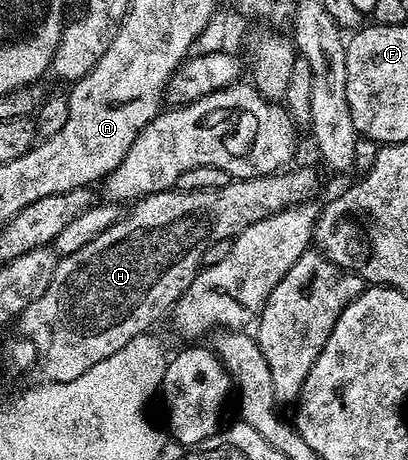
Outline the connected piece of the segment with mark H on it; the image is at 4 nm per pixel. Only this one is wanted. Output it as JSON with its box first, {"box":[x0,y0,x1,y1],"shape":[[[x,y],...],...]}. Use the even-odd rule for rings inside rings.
{"box":[16,167,318,383],"shape":[[[298,167],[295,171],[283,170],[281,173],[273,175],[257,175],[256,178],[250,179],[250,185],[244,185],[244,179],[240,179],[240,185],[230,182],[220,189],[204,189],[203,191],[180,191],[171,189],[169,191],[158,191],[154,195],[147,195],[146,198],[137,200],[133,204],[134,207],[130,212],[126,211],[111,227],[104,229],[98,237],[93,237],[92,241],[88,241],[82,249],[77,249],[76,253],[71,255],[63,255],[57,260],[55,265],[55,273],[43,293],[43,296],[36,301],[32,301],[27,308],[24,308],[22,314],[16,319],[16,325],[22,331],[21,334],[29,339],[30,344],[34,346],[34,354],[36,356],[36,368],[42,374],[41,382],[63,383],[64,381],[76,381],[76,377],[80,377],[80,373],[88,373],[88,369],[92,369],[92,365],[100,365],[100,361],[104,361],[104,357],[112,357],[112,353],[116,353],[116,349],[124,349],[124,345],[128,345],[128,341],[132,341],[132,337],[137,335],[145,335],[151,330],[150,327],[162,314],[169,312],[177,303],[178,298],[188,289],[188,285],[194,280],[202,267],[202,254],[209,247],[216,245],[214,235],[218,235],[218,243],[228,239],[228,233],[238,235],[244,229],[248,229],[250,223],[256,221],[264,221],[268,217],[272,217],[276,213],[285,211],[287,207],[295,207],[297,203],[309,203],[315,198],[314,194],[318,191],[318,171],[314,167]]]}

